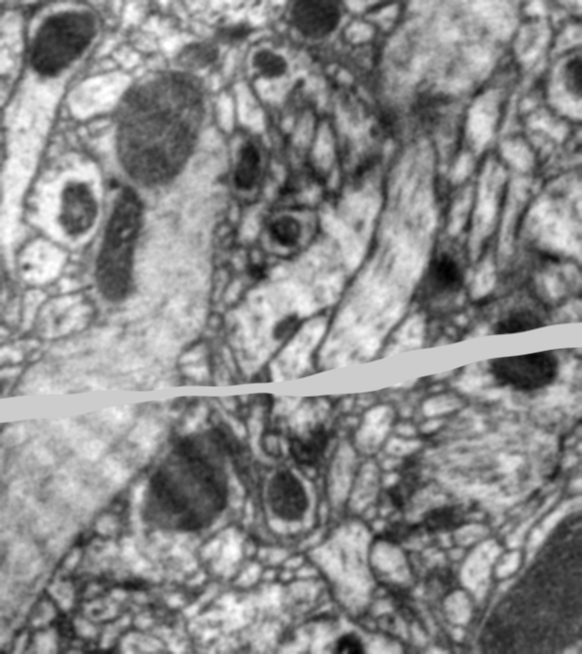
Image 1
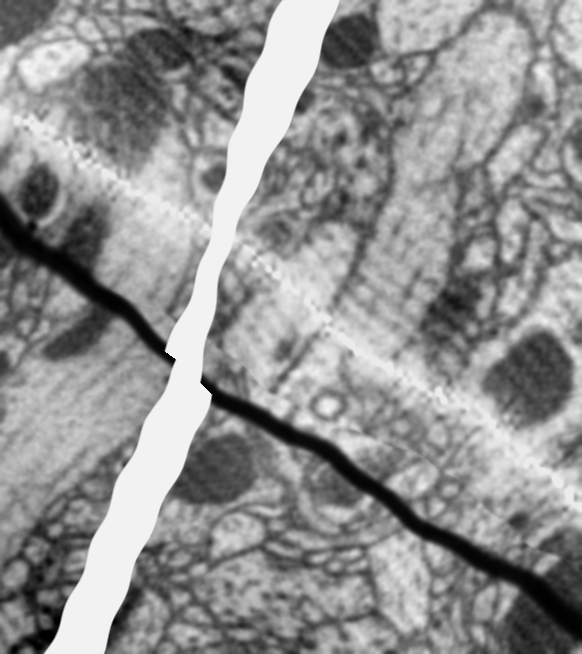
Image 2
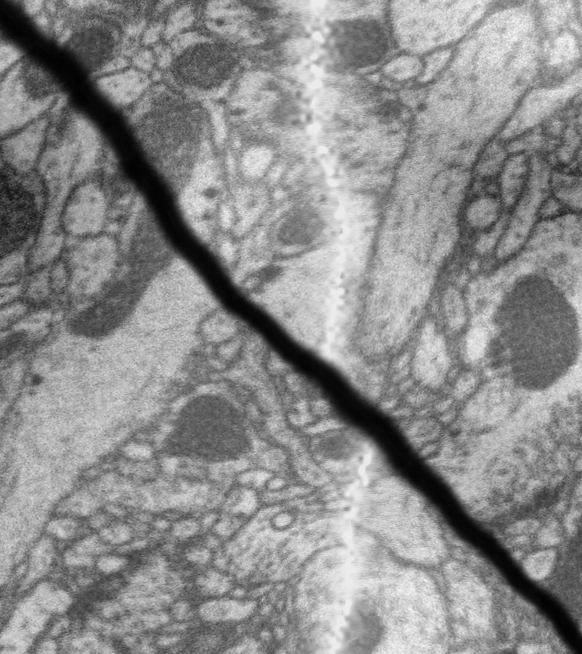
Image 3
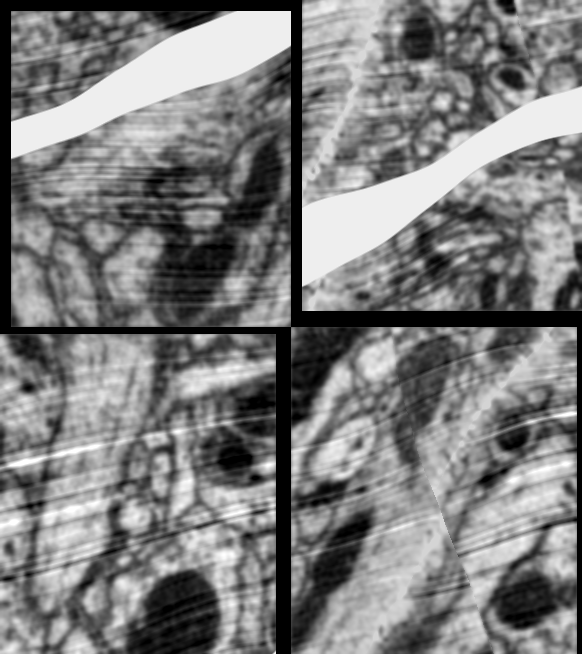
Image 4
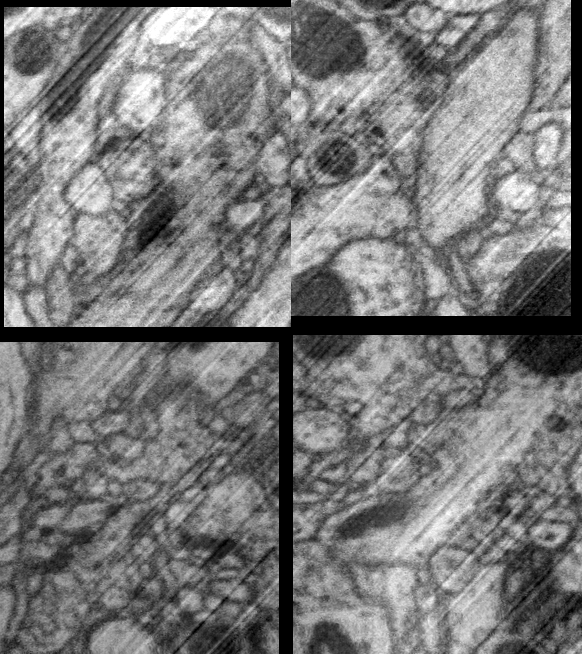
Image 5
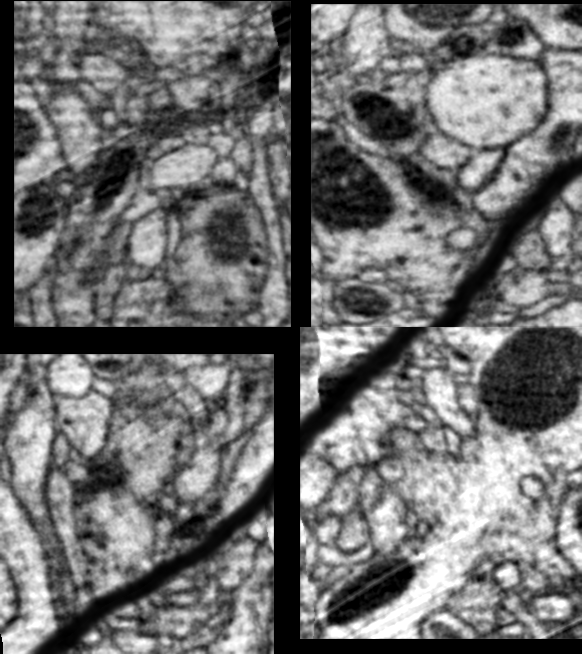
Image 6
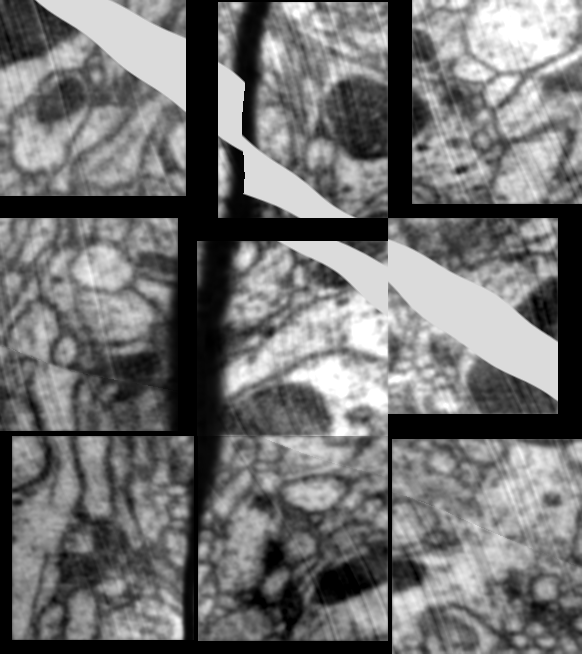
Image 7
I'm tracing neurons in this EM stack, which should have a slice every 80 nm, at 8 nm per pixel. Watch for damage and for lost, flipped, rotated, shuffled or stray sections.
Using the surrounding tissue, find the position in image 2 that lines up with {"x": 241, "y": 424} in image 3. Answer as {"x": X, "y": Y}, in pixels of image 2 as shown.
{"x": 243, "y": 460}

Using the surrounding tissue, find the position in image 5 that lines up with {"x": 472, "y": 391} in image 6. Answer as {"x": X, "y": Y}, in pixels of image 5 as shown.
{"x": 502, "y": 343}

